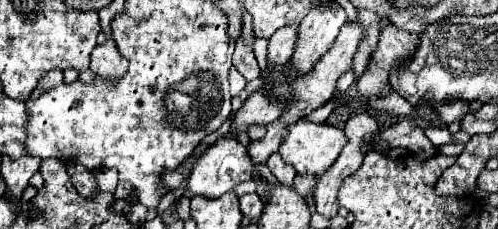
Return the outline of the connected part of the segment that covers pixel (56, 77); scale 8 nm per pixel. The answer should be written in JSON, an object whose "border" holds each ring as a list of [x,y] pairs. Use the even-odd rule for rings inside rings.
{"border":[[[51,69],[51,71],[47,71],[47,73],[39,79],[39,85],[35,87],[35,91],[33,91],[31,97],[39,97],[43,91],[47,91],[47,89],[59,85],[59,83],[63,83],[63,71],[61,71],[61,69]]]}

